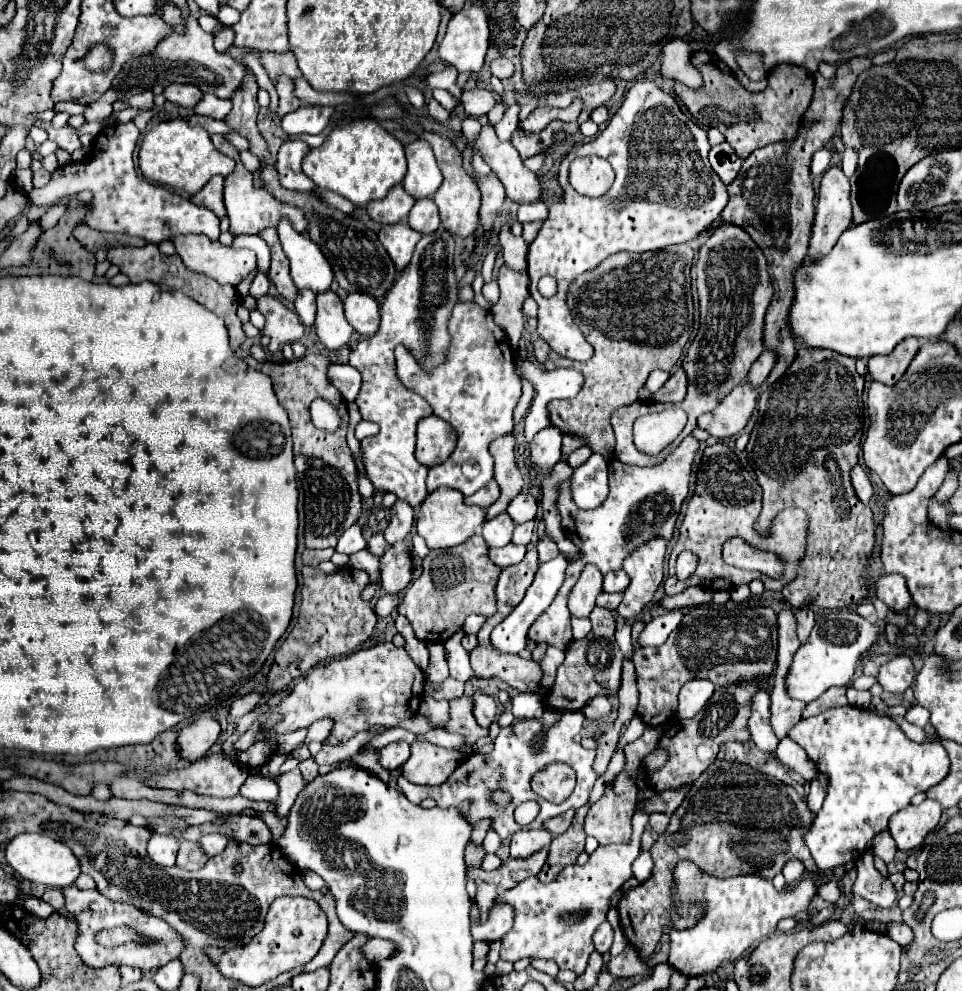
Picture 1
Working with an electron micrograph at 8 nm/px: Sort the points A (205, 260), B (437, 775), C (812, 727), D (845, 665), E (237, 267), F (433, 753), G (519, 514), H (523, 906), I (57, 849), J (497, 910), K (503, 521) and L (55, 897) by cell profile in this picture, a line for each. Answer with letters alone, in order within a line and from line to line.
A E
B F
C
D
G
H
I
J
K
L

